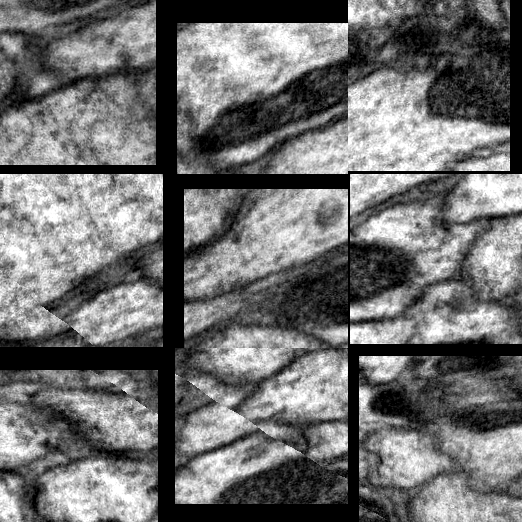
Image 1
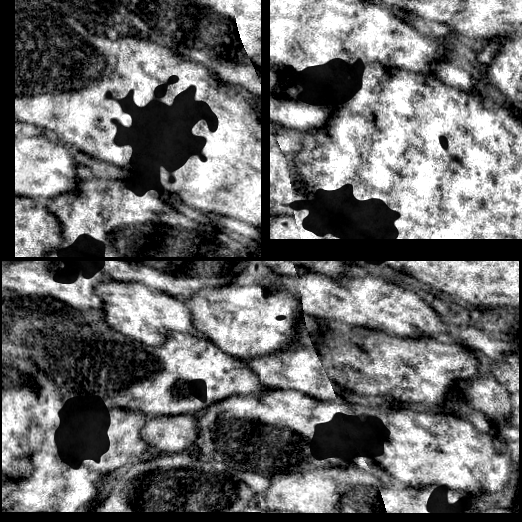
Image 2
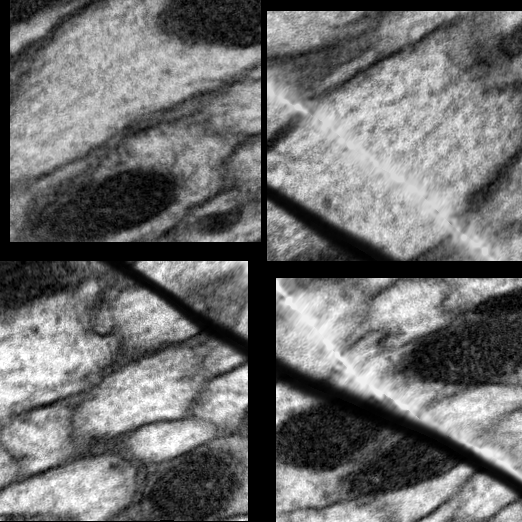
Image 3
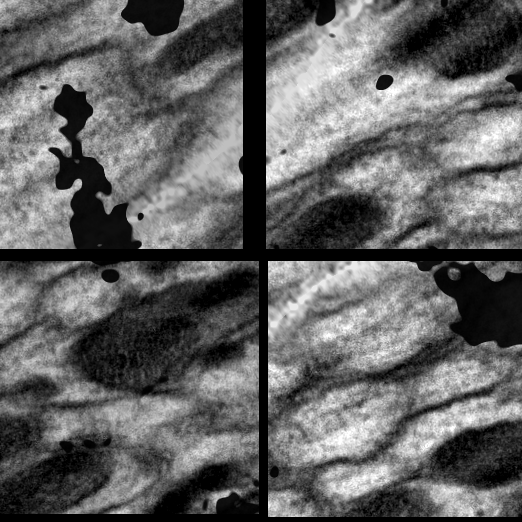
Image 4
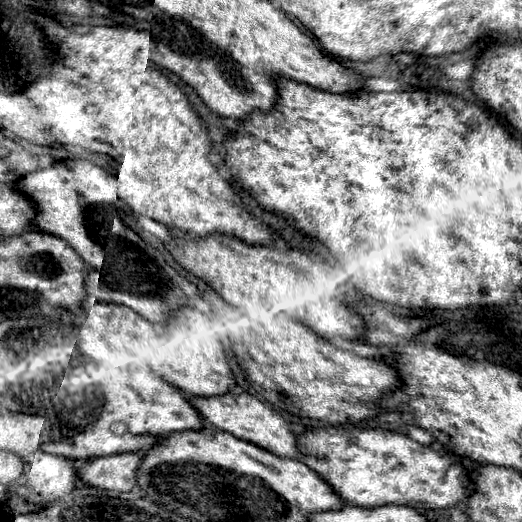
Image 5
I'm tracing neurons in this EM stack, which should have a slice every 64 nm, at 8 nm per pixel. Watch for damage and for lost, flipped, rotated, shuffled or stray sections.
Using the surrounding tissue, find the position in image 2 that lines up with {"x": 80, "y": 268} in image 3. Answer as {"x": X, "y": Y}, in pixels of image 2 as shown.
{"x": 480, "y": 319}

